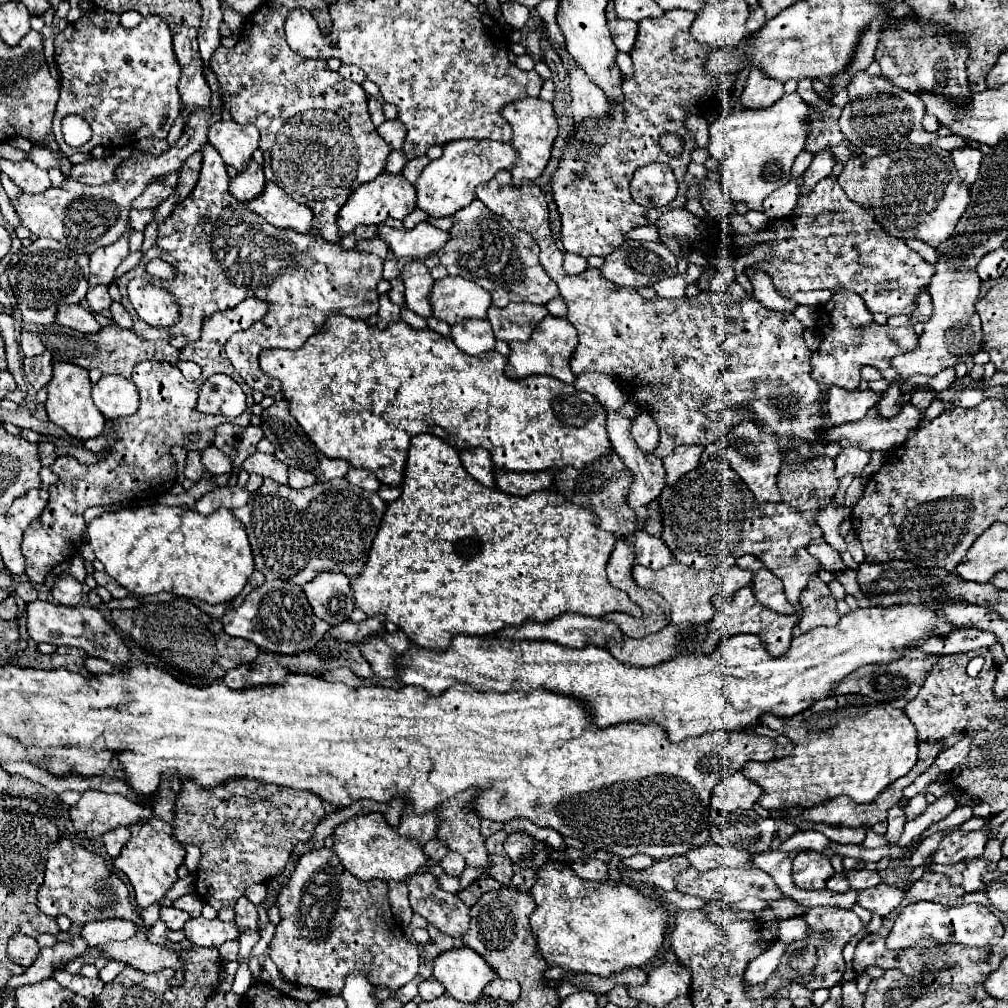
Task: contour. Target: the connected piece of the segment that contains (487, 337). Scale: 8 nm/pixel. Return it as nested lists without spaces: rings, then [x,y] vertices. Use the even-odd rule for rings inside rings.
[[[467,319],[451,327],[451,339],[467,355],[481,355],[495,351],[495,335],[491,323],[485,319]]]

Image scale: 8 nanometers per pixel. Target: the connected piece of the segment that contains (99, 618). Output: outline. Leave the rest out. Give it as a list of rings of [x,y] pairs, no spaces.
[[[33,601],[27,605],[27,633],[37,643],[79,647],[87,655],[101,657],[113,665],[125,665],[129,661],[129,649],[123,639],[95,607],[65,607],[47,601]]]

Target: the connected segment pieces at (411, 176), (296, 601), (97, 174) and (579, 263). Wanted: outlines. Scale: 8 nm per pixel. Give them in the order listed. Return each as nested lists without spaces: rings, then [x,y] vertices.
[[[425,155],[425,157],[417,157],[417,159],[413,159],[413,161],[409,161],[405,167],[403,167],[403,171],[401,171],[401,175],[411,183],[411,185],[415,185],[415,181],[417,181],[417,175],[425,169],[425,165],[429,163],[429,157]]]
[[[271,581],[253,589],[239,607],[227,609],[223,615],[223,629],[227,635],[243,637],[253,641],[257,647],[273,651],[273,653],[299,653],[315,647],[319,639],[329,631],[329,625],[317,619],[311,611],[309,619],[309,601],[299,585],[287,581]]]
[[[123,147],[123,149],[117,149],[109,159],[93,159],[93,161],[85,161],[85,163],[73,165],[69,179],[85,183],[85,185],[107,183],[107,181],[113,179],[115,169],[119,167],[119,163],[129,157],[129,151],[131,149]]]
[[[565,253],[563,267],[565,267],[567,273],[577,275],[577,273],[583,273],[587,269],[587,259],[581,257],[581,255],[575,255],[575,253]]]

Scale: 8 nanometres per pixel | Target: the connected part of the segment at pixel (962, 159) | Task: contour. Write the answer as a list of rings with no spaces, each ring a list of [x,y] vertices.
[[[965,147],[965,149],[955,149],[951,151],[955,167],[959,171],[959,177],[971,187],[979,179],[979,167],[983,161],[983,153],[975,147]]]

